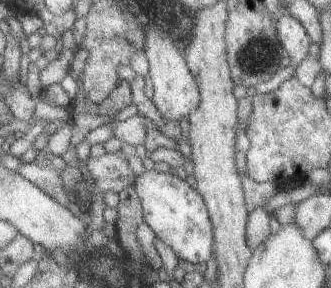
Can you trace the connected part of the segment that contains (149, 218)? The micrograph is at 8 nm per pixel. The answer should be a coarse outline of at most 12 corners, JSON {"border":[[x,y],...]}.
{"border":[[149,165],[145,220],[177,257],[207,263],[216,228],[197,187]]}

